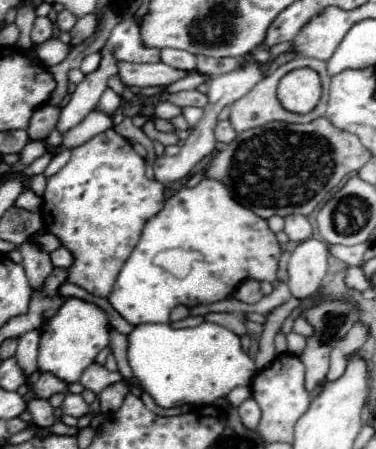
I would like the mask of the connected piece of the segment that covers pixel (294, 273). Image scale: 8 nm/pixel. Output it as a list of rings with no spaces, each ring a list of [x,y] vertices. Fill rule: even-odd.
[[[308,238],[296,246],[288,262],[288,286],[294,298],[308,298],[328,272],[328,246],[322,240]]]

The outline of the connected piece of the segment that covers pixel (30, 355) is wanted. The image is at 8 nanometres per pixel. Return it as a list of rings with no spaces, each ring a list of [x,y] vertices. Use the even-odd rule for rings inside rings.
[[[30,330],[24,336],[18,338],[18,350],[14,354],[20,370],[24,372],[26,380],[30,378],[32,372],[36,372],[36,358],[38,358],[38,340],[40,340],[40,330]]]

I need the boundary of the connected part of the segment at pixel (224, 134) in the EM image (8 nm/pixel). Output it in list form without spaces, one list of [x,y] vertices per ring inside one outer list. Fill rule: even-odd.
[[[228,120],[218,122],[218,124],[216,124],[216,140],[228,144],[228,142],[232,142],[232,138],[236,138],[236,132],[234,132],[232,124],[230,124]]]

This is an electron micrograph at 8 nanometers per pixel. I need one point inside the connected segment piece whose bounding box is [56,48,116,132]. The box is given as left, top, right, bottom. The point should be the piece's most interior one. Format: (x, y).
(83, 100)

